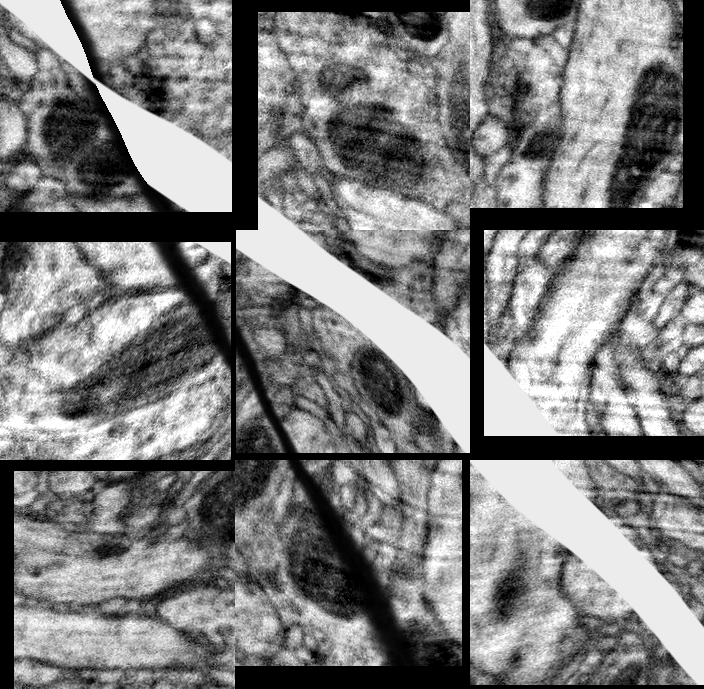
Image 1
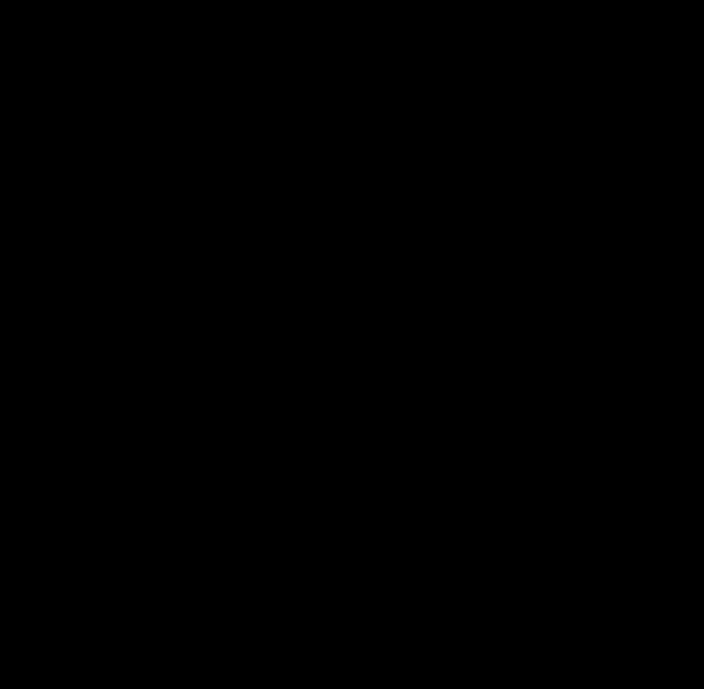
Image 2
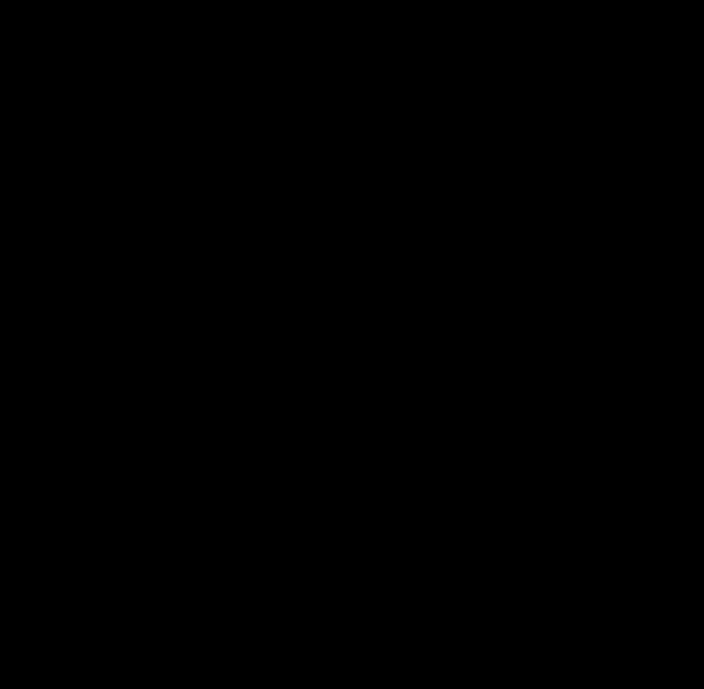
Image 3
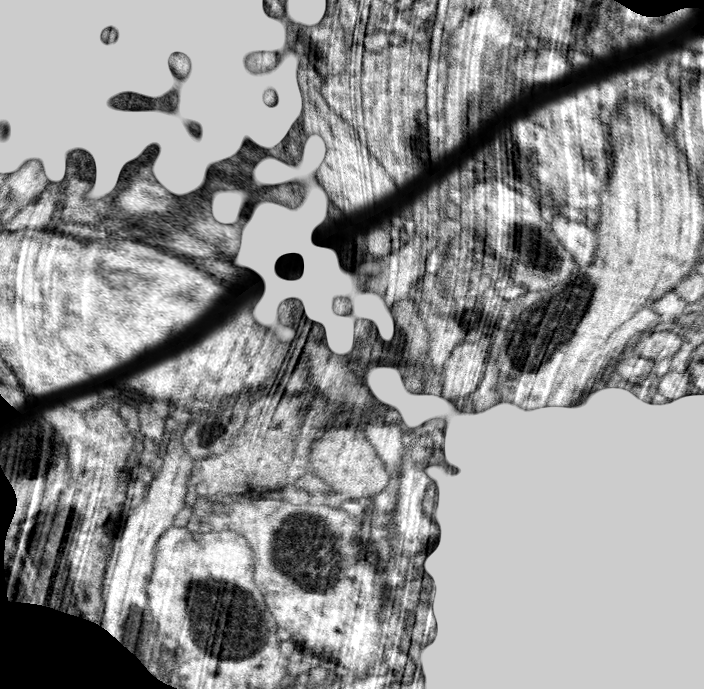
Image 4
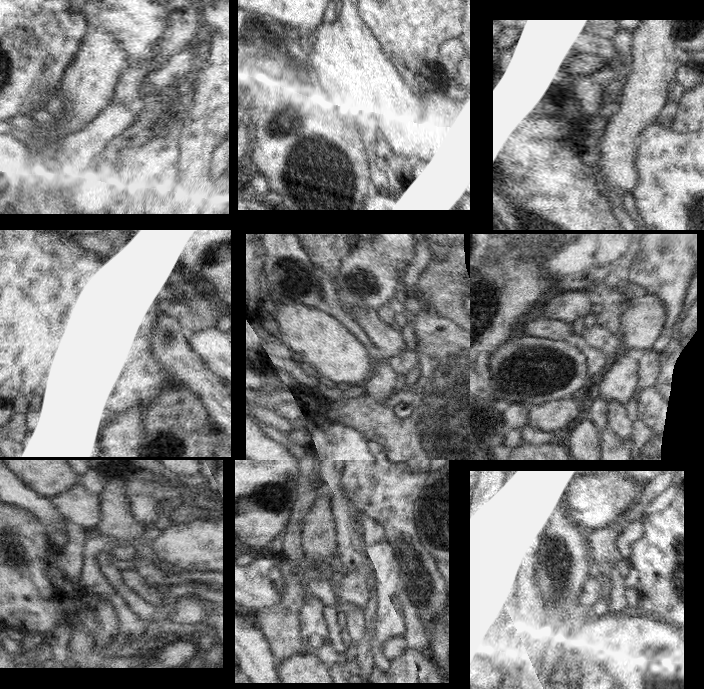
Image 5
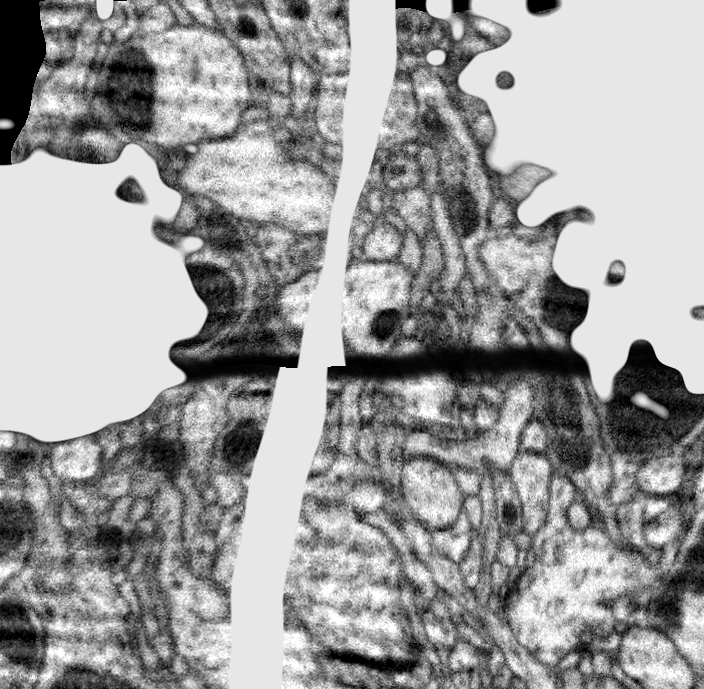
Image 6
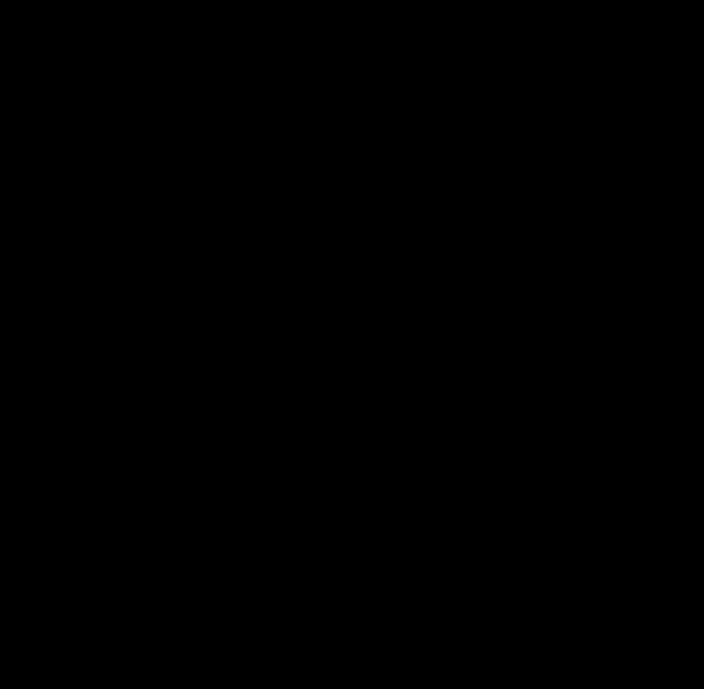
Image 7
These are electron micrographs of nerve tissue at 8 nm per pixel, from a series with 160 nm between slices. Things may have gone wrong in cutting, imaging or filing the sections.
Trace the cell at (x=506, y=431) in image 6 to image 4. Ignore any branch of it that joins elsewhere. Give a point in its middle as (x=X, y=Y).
(x=465, y=370)

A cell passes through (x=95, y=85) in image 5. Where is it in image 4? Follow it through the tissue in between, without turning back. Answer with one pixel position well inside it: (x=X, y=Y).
(x=697, y=140)

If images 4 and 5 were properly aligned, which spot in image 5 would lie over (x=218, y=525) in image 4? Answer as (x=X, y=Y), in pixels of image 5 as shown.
(x=703, y=121)

